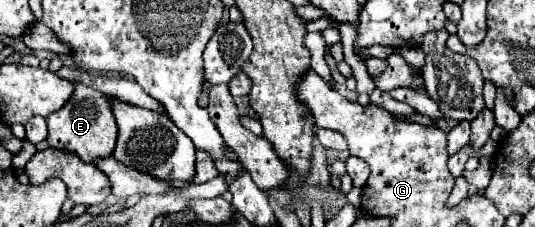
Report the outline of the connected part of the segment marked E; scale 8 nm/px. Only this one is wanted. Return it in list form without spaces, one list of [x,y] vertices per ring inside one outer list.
[[[76,83],[74,93],[66,101],[66,105],[48,117],[50,147],[68,149],[86,163],[92,163],[98,157],[112,155],[114,145],[116,145],[116,131],[118,127],[114,123],[114,113],[110,111],[110,97],[82,83]]]

